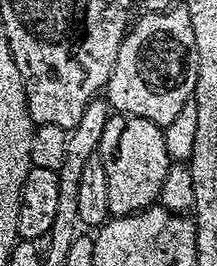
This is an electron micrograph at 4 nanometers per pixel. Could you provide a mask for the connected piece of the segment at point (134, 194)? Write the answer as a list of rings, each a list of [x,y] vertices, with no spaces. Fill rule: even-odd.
[[[110,115],[99,155],[106,170],[110,217],[130,216],[144,208],[154,207],[160,201],[163,180],[167,178],[171,163],[165,133],[160,127],[147,120],[141,120],[139,124],[134,116]],[[137,126],[141,126],[141,136],[137,133]]]

